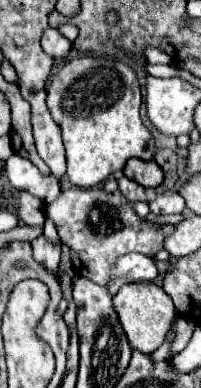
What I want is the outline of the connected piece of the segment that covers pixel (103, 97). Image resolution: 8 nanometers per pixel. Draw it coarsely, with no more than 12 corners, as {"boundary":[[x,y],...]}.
{"boundary":[[71,59],[47,87],[67,177],[151,161],[133,69]]}

